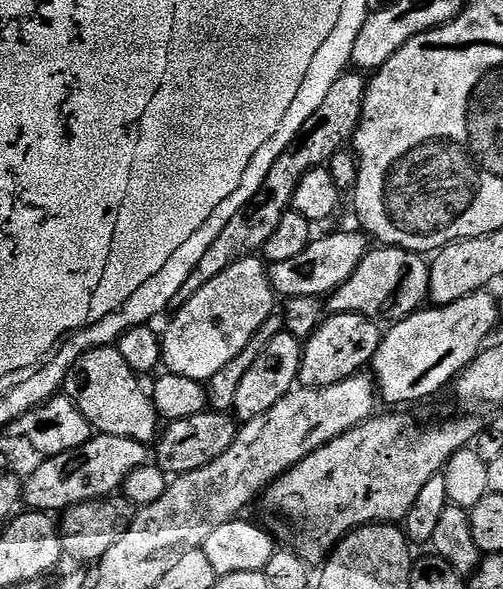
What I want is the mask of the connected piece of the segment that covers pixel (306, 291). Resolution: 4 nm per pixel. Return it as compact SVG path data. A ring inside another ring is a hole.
M335 231L328 237L315 240L296 259L286 259L284 263L270 265L268 276L275 294L282 299L300 299L312 296L329 298L356 271L359 263L368 252L367 238L361 232L344 233ZM363 237L363 238L362 238Z

